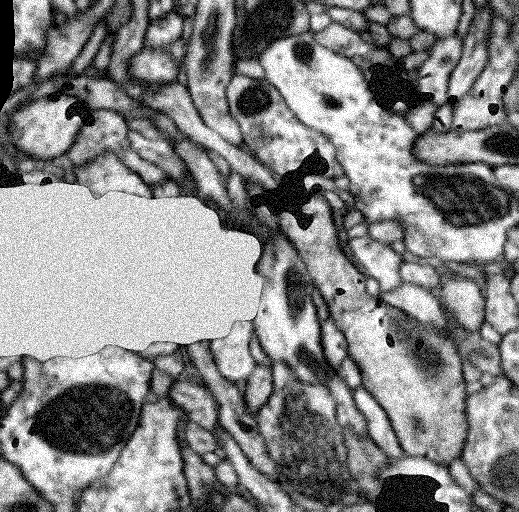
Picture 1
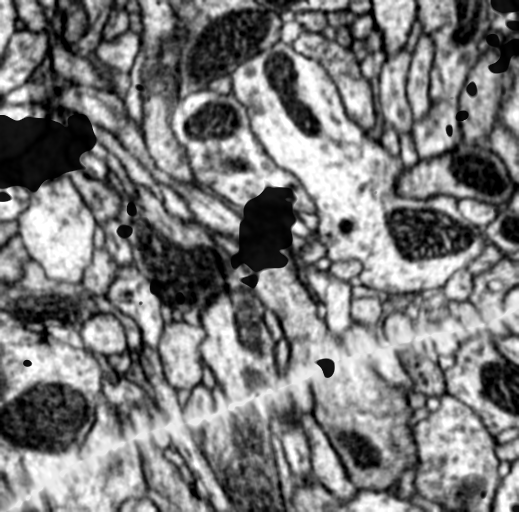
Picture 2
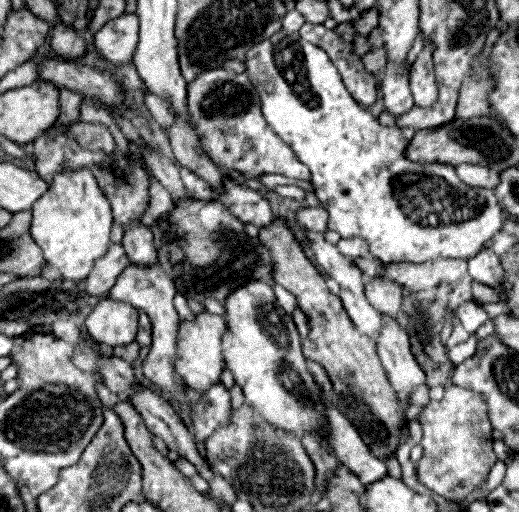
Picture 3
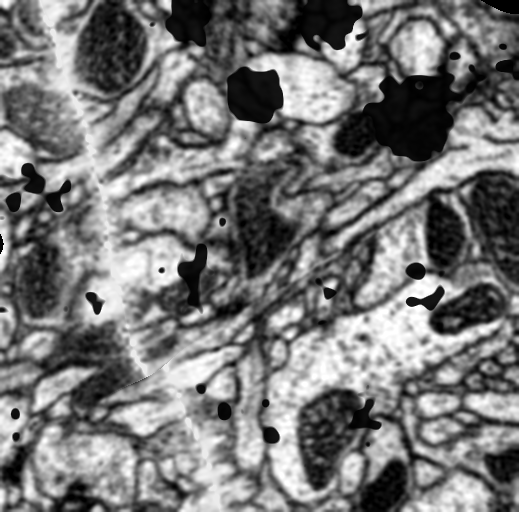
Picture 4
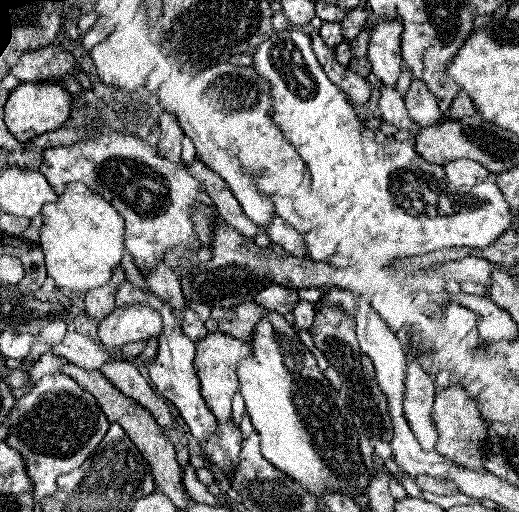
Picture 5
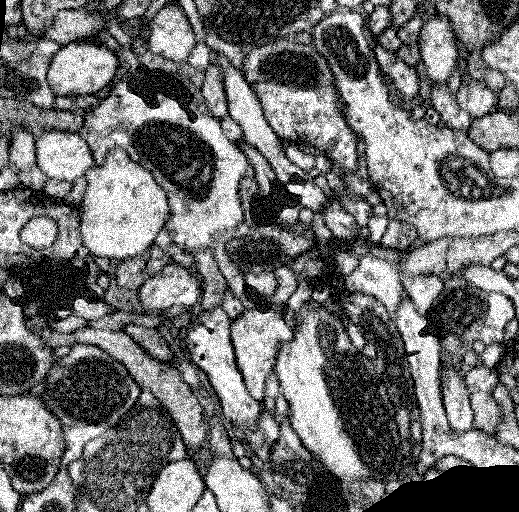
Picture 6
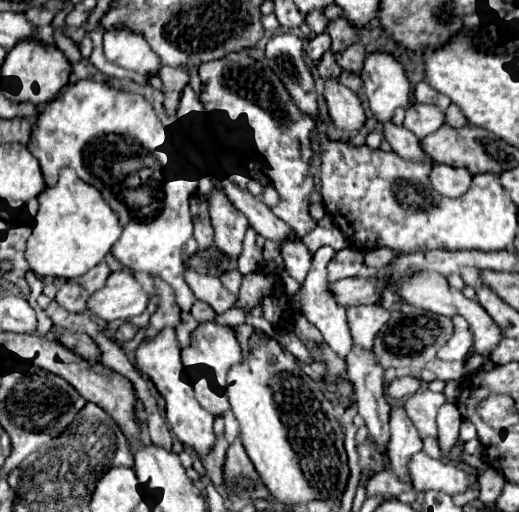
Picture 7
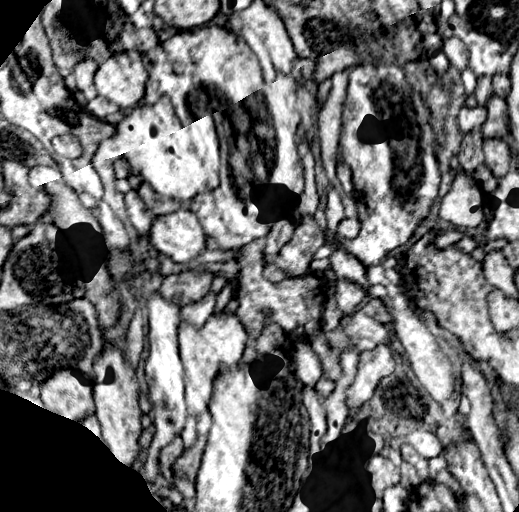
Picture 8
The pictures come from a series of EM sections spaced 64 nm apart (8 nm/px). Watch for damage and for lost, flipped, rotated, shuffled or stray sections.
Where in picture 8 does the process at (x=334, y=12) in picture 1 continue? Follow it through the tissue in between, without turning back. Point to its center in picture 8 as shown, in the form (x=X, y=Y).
(x=456, y=53)

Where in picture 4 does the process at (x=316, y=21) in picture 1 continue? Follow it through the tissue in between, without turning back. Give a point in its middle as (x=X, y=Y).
(x=517, y=304)

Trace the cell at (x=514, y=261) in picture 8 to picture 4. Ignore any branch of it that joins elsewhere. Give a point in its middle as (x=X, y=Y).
(x=435, y=432)

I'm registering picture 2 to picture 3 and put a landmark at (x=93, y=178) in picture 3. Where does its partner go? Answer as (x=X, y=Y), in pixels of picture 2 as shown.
(x=78, y=192)

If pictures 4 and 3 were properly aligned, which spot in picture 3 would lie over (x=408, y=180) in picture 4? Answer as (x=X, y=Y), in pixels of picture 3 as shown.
(x=173, y=120)

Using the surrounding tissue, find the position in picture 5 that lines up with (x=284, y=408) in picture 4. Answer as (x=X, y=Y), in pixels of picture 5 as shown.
(x=407, y=236)

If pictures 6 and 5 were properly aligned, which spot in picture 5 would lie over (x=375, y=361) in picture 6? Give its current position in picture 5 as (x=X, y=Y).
(x=344, y=387)

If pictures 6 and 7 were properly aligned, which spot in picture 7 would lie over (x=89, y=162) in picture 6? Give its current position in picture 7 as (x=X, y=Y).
(x=37, y=179)

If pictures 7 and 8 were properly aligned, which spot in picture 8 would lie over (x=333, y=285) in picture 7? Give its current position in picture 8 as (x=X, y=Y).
(x=368, y=319)

